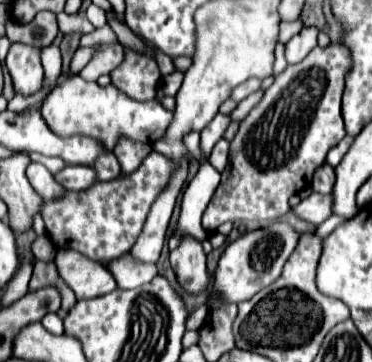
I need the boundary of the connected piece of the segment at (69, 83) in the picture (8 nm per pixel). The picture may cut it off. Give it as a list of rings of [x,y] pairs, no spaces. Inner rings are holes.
[[[77,74],[69,76],[63,84],[53,88],[53,92],[43,102],[41,114],[47,126],[55,130],[55,134],[87,134],[99,138],[109,150],[113,150],[119,136],[153,144],[157,138],[165,134],[173,120],[173,112],[165,110],[159,100],[139,102],[119,92],[119,88],[115,88],[113,84],[99,86],[97,82],[87,82]]]

